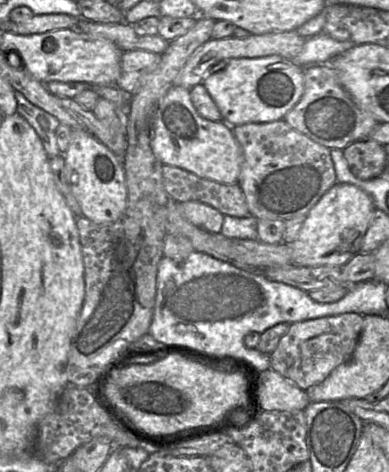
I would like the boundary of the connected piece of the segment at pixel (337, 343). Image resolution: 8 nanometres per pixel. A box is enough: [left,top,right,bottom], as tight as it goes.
[269,313,363,391]

